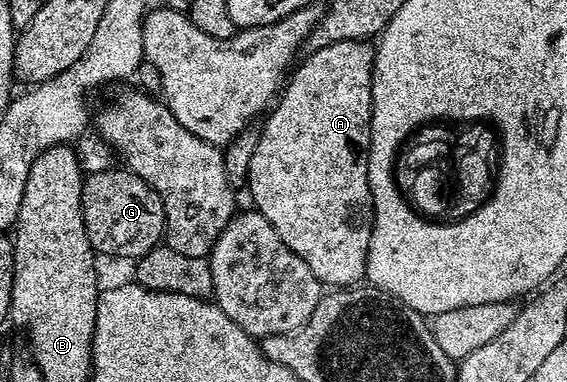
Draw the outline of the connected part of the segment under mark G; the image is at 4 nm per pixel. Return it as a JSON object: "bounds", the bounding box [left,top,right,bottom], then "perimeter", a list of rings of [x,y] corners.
{"bounds":[82,167,167,259],"perimeter":[[[112,167],[100,173],[86,174],[82,206],[87,238],[96,254],[140,259],[164,240],[167,220],[157,191],[126,167]]]}

